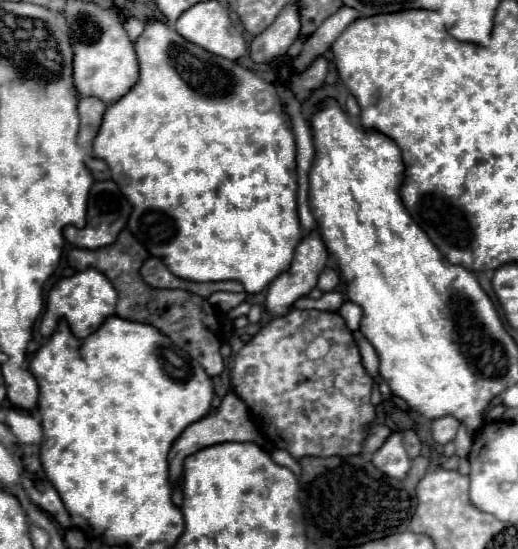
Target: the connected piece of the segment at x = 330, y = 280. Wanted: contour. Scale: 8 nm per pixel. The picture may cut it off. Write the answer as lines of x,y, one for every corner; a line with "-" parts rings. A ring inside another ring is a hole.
325,268
321,272
321,276
319,276
319,284
317,286
323,292
331,292
331,290
335,290
337,284
339,284
339,274
333,268

